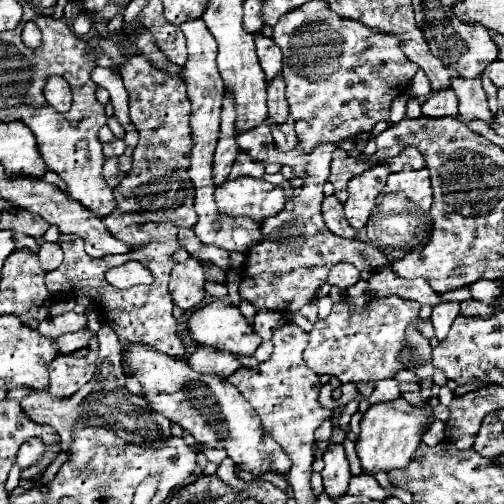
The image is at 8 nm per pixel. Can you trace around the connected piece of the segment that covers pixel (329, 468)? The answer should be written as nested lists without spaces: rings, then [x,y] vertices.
[[[328,444],[328,450],[324,452],[324,470],[322,470],[322,478],[324,478],[324,488],[328,492],[328,496],[342,496],[348,488],[348,480],[350,480],[350,466],[348,466],[348,458],[344,452],[342,444]]]

